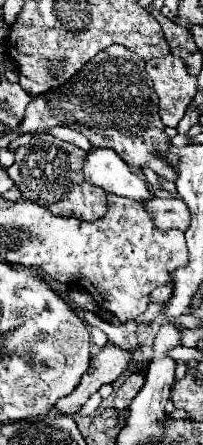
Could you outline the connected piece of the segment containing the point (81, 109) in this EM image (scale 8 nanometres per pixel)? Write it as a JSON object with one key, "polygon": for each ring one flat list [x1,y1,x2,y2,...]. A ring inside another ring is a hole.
{"polygon":[[113,44,101,50,65,86,37,96,27,106,21,124,23,132,43,132,55,126,69,126,71,130,81,132,93,146,113,148,135,170,149,166,155,174,167,180,177,178,177,172,153,154,153,148,159,148,161,154,171,148,169,136,163,132,157,96,153,84,147,80,145,62,125,46]]}

